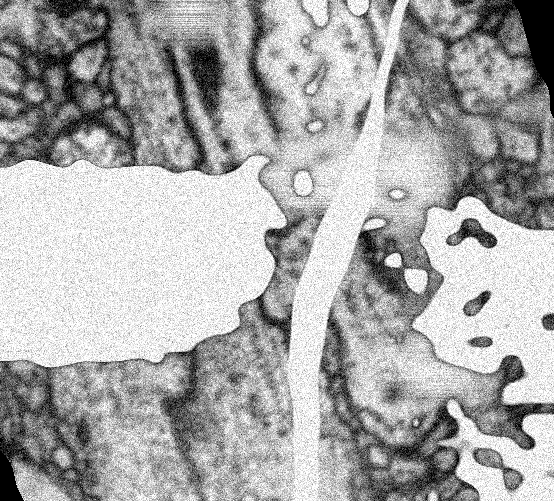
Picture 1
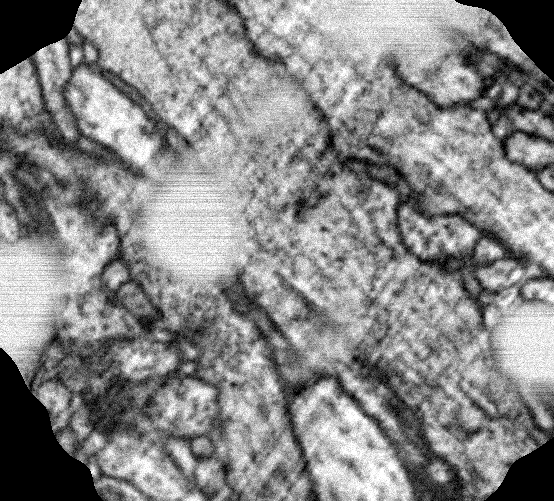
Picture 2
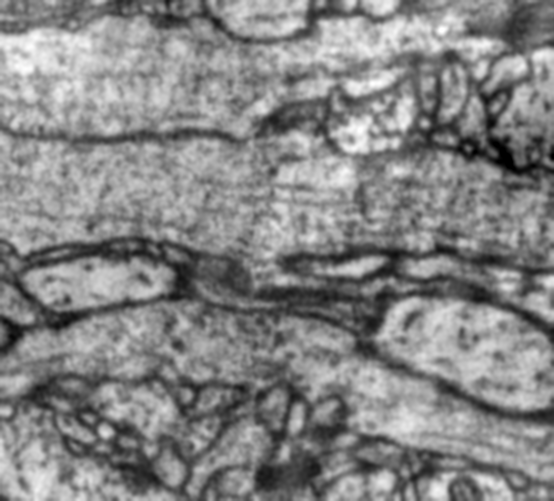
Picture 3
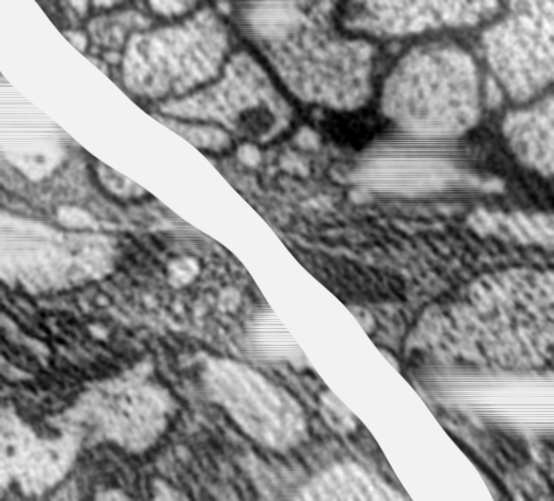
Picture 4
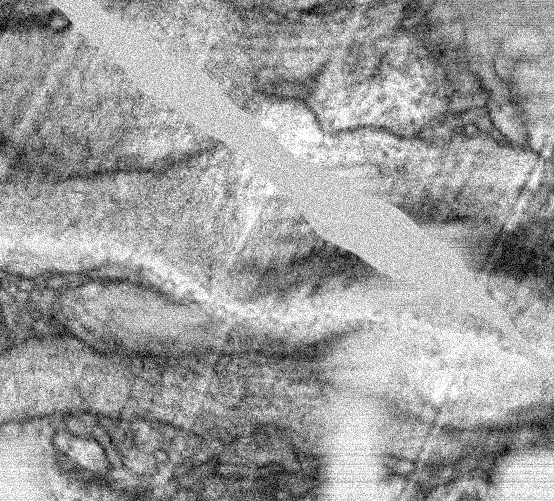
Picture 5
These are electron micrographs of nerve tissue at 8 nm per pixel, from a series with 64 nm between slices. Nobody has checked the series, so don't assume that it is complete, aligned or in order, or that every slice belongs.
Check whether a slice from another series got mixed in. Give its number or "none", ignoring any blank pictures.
4

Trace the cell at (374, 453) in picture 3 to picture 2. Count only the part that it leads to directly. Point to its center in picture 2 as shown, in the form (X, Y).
(210, 477)

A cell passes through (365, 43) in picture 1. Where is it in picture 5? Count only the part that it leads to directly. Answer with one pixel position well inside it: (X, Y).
(468, 376)

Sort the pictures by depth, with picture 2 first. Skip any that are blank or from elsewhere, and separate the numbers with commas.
2, 3, 5, 1

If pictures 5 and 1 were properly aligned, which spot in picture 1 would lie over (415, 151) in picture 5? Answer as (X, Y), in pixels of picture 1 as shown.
(141, 144)

